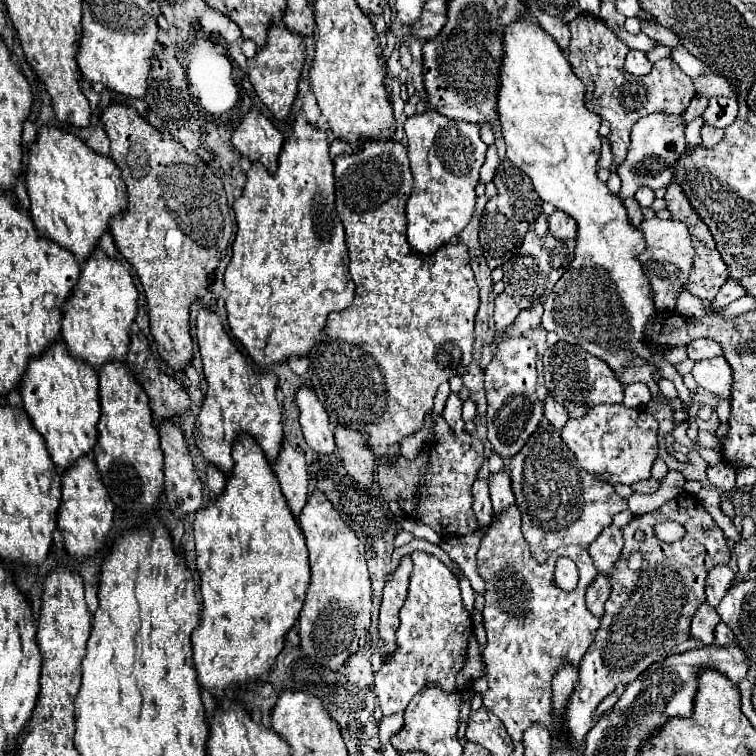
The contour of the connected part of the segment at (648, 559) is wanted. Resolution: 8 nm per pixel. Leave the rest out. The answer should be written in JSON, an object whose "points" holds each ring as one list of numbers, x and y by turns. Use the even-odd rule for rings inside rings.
{"points":[[687,492,675,500,669,500,655,512,649,512,645,516,635,516,623,528,623,540,625,540,625,546,623,546,621,560,617,562,617,566,611,574,611,596,605,604,605,614,601,616,601,624,599,624,593,644,589,646,589,650,585,652,585,656,579,664,579,680,577,680,577,684,569,696,569,704,565,706,565,712,563,712,563,726,561,726,559,734,561,734,561,740,573,748,579,748,585,742,587,732,595,724,593,712,607,694,611,694,619,684,635,680,649,664,663,660,665,656,669,656,673,646,677,646,679,642,689,638,689,620,691,620,693,612,705,602,705,580,707,580,709,570,715,566,727,564,731,558,723,530,715,524,711,514,697,500,687,496],[659,520,675,520,675,522,683,524,687,530,685,538,679,542,673,542,673,544,661,542,653,532,653,528],[635,530,645,532,645,542,635,542,635,538,633,538],[633,550,639,550,643,554,643,564,637,572,629,570,629,566,627,566,629,552,633,552]]}

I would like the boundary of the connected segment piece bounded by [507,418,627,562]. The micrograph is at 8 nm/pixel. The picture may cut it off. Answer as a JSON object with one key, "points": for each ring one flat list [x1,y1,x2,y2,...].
{"points":[[547,418,539,422,521,452,507,462,507,468,521,512,521,530,537,562,547,562,559,546,577,544,587,548,599,532,613,522,617,512,627,510,627,500,619,496,611,484,603,484,589,476,575,462,559,430]]}

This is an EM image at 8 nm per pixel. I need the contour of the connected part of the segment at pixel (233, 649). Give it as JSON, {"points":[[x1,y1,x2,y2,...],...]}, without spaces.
{"points":[[241,434,233,446,233,460,235,460,235,466,233,466,233,474,231,478,227,480,227,488,225,492,211,500,207,504,207,508,201,508,197,514,195,514,195,524,193,524,193,538,195,538,195,550,197,550,197,570,199,570,199,576,201,576,201,596,203,596,203,610,201,610,201,622,199,622,199,628,193,632,191,636,191,642,193,642,193,662,195,662,195,670,197,670,197,680,199,680,199,686,203,690,207,690,211,696,215,698,223,698,225,692,229,688,235,688,243,682,251,682,251,680,257,680,259,674,269,674,277,656,281,654,283,650,283,644,285,644,285,636,287,632,297,624,299,620,299,614,303,610,303,602,305,602,305,590,309,588,309,580,311,580,311,572,309,572,309,560,307,560,307,546,305,546,305,538,303,538,303,532,297,524,297,520,293,518,293,514,289,514,289,508,287,508,287,502,285,502,285,496,277,484,277,476,273,474,273,468,269,466,269,462,265,460,263,456,263,450,259,448,259,444,249,438,249,434]]}

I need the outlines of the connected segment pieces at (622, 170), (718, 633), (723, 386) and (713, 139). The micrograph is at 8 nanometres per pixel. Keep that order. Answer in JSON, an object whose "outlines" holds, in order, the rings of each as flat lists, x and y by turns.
{"outlines":[[[651,114,641,118,631,130,631,146,627,150,625,162,619,166,617,174,621,176,621,198,633,198,635,192,643,186,651,190,665,188,675,178,677,160,685,152,685,124,681,116,665,116,665,114]],[[719,622,717,628,715,628,715,644,717,646,727,646,733,642,733,632,729,630,729,626,725,622]],[[723,356,709,358,709,360,699,360,695,362,691,370,695,382,717,396,729,396,731,394,731,368]],[[705,124,701,129,701,136,703,139,703,147,712,148,723,139,724,133,722,133,721,129,713,128]]]}

